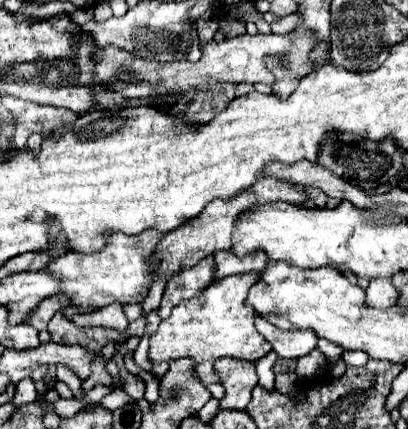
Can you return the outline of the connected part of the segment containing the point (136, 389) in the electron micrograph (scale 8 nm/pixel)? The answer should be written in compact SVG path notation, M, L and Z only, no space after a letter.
M119 354L113 356L113 362L117 364L119 368L119 378L121 378L121 384L123 384L123 390L133 398L133 400L141 400L143 398L143 392L145 392L145 382L133 374L129 374L129 370L125 368L123 364L123 358Z

